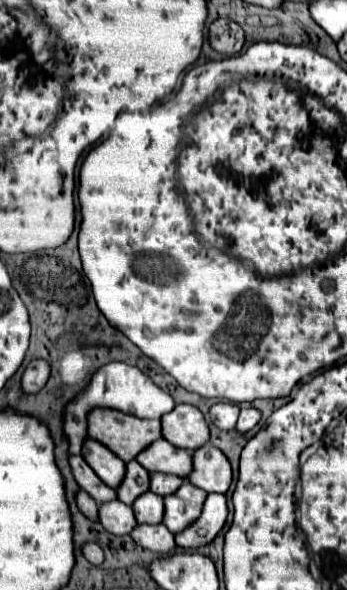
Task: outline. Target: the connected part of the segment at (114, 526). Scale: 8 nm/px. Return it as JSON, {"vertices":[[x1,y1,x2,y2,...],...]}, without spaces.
{"vertices":[[111,500,99,506,99,522,101,526,115,534,115,536,125,536,131,532,131,528,137,524,131,506,119,502,119,500]]}

